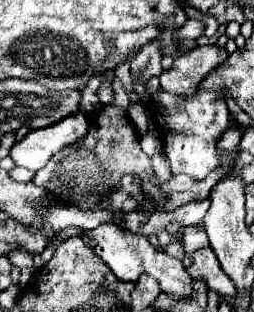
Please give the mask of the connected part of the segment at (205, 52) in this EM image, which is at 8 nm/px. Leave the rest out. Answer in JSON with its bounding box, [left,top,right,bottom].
[160,45,228,97]

